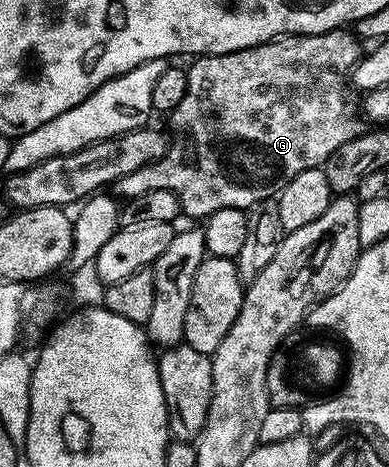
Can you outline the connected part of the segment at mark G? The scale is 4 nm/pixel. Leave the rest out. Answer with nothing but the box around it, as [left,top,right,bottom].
[113,29,365,221]

